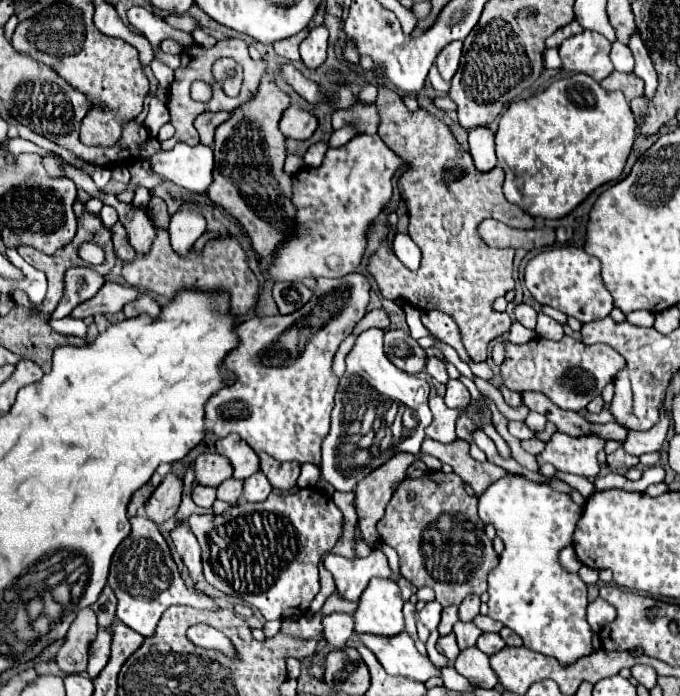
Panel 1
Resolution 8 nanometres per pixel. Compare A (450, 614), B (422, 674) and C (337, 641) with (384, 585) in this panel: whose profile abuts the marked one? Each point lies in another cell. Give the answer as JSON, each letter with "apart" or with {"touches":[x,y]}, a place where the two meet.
{"A":"apart","B":{"touches":[381,635]},"C":{"touches":[353,622]}}

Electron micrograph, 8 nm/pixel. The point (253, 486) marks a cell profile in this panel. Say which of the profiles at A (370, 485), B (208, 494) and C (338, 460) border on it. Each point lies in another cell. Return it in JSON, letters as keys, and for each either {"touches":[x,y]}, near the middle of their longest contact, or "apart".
{"A":"apart","B":"apart","C":"apart"}

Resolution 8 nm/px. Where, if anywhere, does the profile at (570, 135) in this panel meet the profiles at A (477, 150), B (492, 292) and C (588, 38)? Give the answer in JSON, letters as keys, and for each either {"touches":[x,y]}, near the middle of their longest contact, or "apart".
{"A":{"touches":[494,149]},"B":{"touches":[506,197]},"C":{"touches":[588,76]}}

